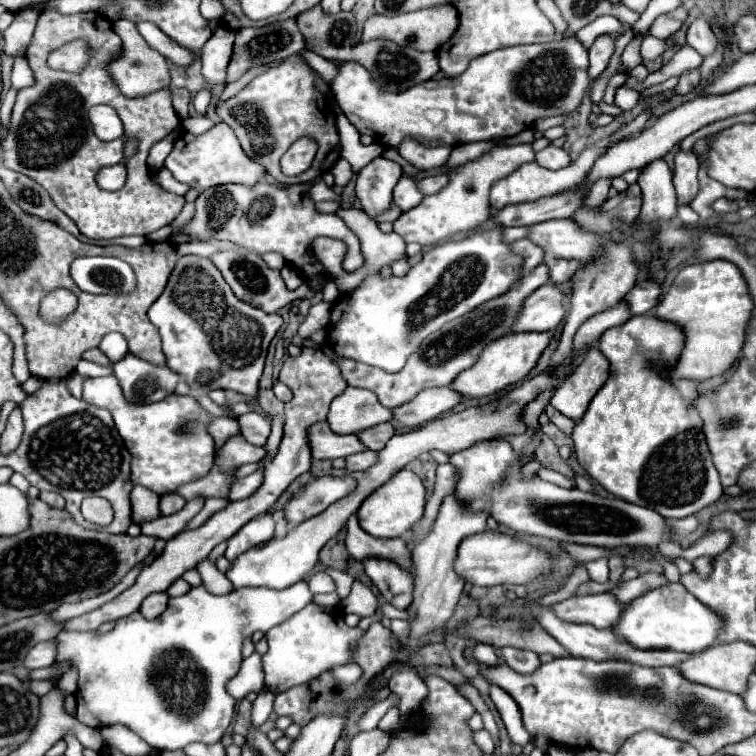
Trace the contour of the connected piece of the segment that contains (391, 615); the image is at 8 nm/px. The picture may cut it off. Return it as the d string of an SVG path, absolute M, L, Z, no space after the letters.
M388 602L384 603L381 609L383 614L389 619L401 619L405 621L409 620L409 614L406 610L396 609Z

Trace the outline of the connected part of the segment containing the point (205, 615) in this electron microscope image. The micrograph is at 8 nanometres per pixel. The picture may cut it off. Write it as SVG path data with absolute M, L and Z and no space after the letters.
M297 582L285 590L269 590L269 588L241 588L234 590L232 593L226 595L211 594L205 584L197 586L197 588L191 588L185 596L179 596L179 598L171 598L169 600L169 606L167 610L157 616L157 620L145 620L139 612L133 612L131 616L127 618L121 618L117 620L117 626L111 630L111 632L105 632L105 634L99 634L97 630L93 632L75 632L75 630L65 630L61 632L55 640L57 640L57 660L55 662L61 662L61 660L67 660L71 658L73 664L79 668L79 688L77 688L77 720L85 726L91 726L91 728L103 728L103 726L111 726L111 724L123 724L127 726L129 730L133 730L139 738L143 738L151 748L157 748L157 750L181 750L185 748L189 742L205 742L205 744L215 744L221 740L221 736L225 734L225 730L229 728L231 720L233 720L233 714L235 714L235 698L227 692L227 682L239 672L239 666L241 666L241 642L245 636L251 636L255 630L261 630L261 632L267 632L269 628L285 622L289 616L293 616L295 612L299 612L301 608L305 608L309 602L311 602L313 594L307 586L307 582Z

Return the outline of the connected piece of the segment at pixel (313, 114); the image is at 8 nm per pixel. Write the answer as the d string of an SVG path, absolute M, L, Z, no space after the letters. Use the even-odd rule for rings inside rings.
M289 56L283 64L267 70L265 74L249 82L237 96L229 100L219 100L215 112L225 124L231 126L245 154L265 166L275 180L283 184L301 184L327 172L341 156L341 140L335 128L335 114L325 104L325 96L315 90L313 72L309 70L309 66L303 64L299 56ZM301 136L311 136L319 144L313 168L293 178L283 176L279 168L279 158Z

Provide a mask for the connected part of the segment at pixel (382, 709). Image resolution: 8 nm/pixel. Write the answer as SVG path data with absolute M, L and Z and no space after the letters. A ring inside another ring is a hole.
M391 694L385 702L373 704L373 706L361 716L361 720L357 722L359 730L375 730L375 728L377 728L377 722L385 716L385 712L387 712L393 704L399 704L399 698L397 698L395 694Z

